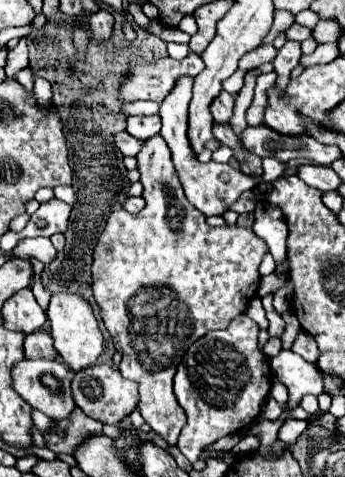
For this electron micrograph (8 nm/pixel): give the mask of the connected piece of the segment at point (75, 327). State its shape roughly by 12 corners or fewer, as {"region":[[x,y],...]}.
{"region":[[74,293],[50,299],[54,349],[72,371],[104,351],[92,305]]}

